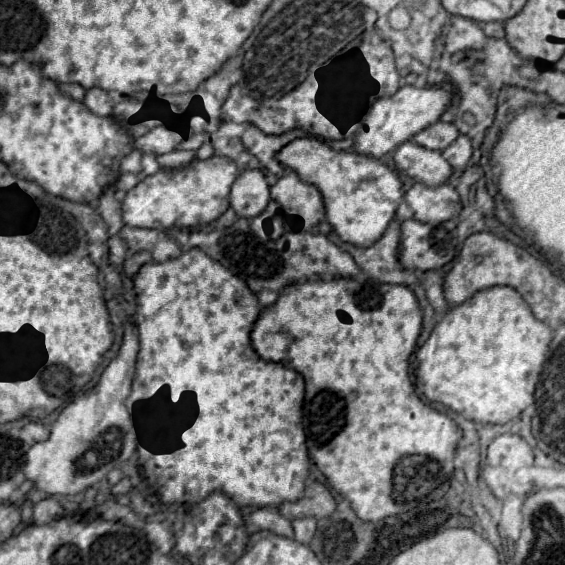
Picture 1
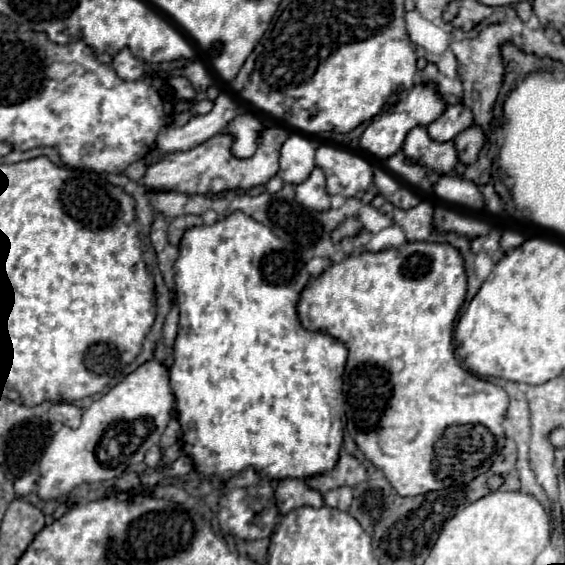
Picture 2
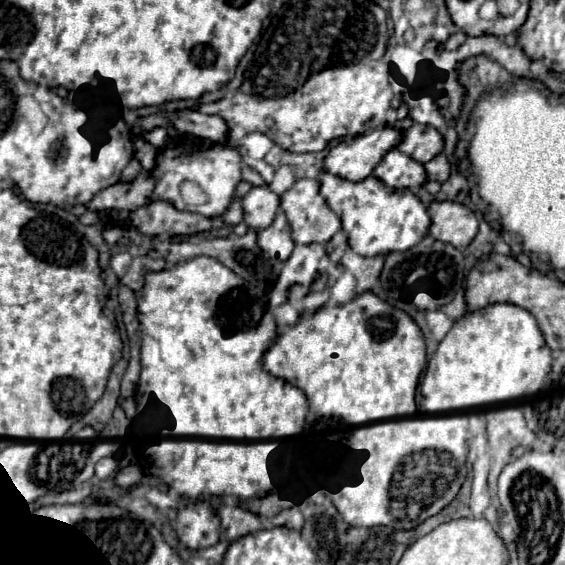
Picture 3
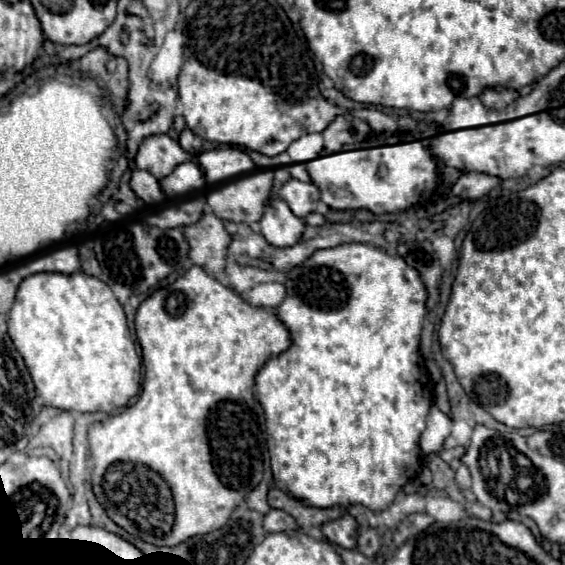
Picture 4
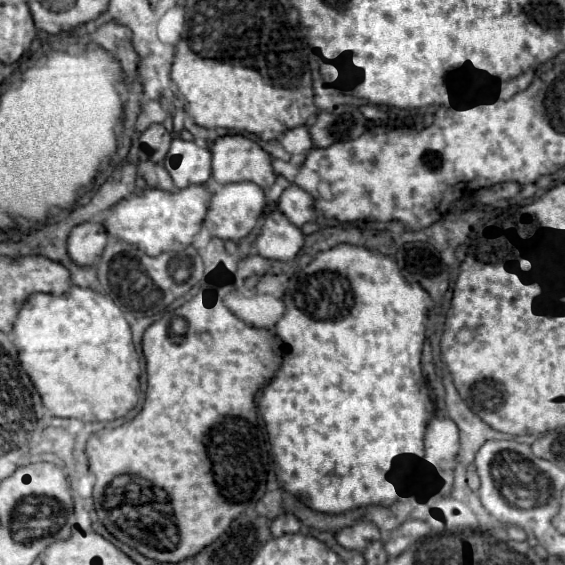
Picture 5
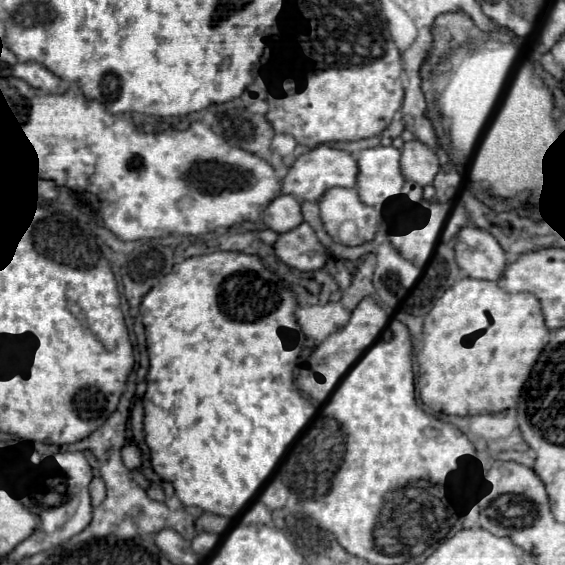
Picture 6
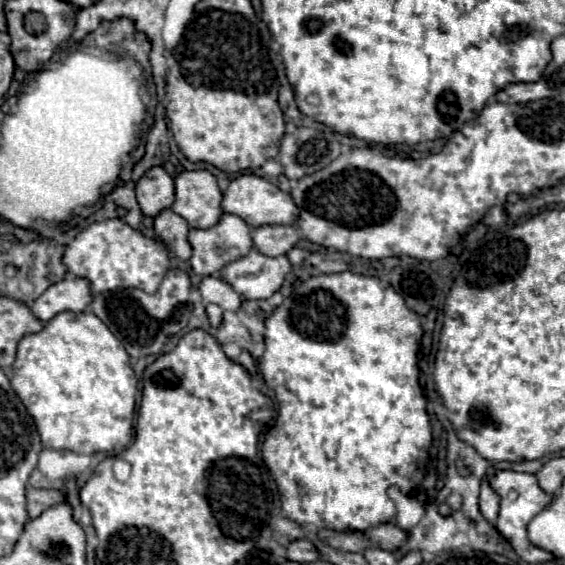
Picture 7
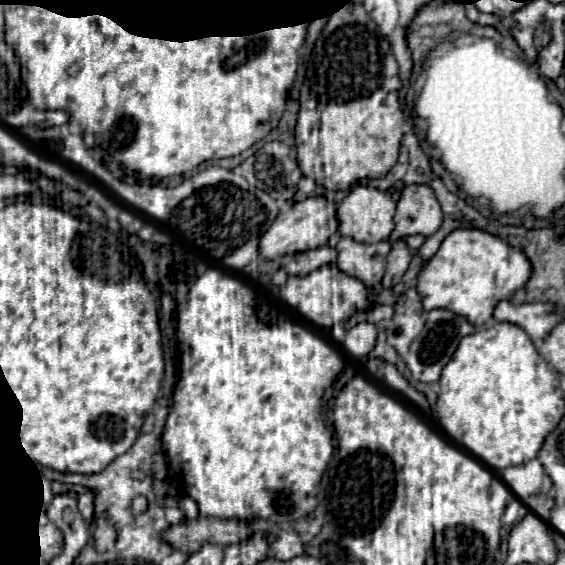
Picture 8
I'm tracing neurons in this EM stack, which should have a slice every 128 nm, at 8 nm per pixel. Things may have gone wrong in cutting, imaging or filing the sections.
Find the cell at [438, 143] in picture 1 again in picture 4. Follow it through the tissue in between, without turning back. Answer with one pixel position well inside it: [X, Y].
[159, 155]

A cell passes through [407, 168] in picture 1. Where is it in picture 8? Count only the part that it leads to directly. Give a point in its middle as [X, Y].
[367, 215]

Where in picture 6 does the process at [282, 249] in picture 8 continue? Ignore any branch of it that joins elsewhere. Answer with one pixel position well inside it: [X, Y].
[323, 167]

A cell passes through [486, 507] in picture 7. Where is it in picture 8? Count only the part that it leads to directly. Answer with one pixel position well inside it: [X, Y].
[85, 502]

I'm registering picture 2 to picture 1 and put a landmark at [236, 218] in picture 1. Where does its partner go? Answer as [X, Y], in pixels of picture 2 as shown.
[276, 181]

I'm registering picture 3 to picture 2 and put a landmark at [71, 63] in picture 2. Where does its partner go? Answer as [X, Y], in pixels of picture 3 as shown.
[36, 96]

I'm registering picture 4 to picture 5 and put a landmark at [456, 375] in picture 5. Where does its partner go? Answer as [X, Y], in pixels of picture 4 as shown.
[454, 369]

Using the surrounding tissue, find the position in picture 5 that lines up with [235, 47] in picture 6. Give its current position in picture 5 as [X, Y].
[334, 44]

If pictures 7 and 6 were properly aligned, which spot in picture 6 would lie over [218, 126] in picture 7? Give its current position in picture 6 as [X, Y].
[345, 103]

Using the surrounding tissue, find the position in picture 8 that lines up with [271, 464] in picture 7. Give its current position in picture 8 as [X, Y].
[327, 455]

